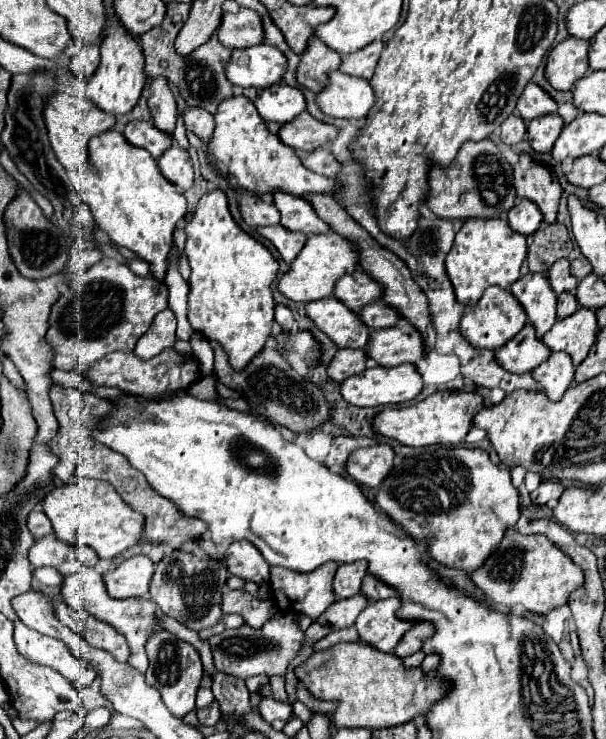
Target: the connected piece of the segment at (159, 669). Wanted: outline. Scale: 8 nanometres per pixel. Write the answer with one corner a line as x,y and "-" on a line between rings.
165,629
157,631
145,649
149,655
149,669
145,673
145,681
161,693
167,709
175,717
183,719
189,711
195,709
195,695
197,695
199,683
203,677
203,665
201,665
199,653
195,651
193,645
177,639
175,635
171,635

